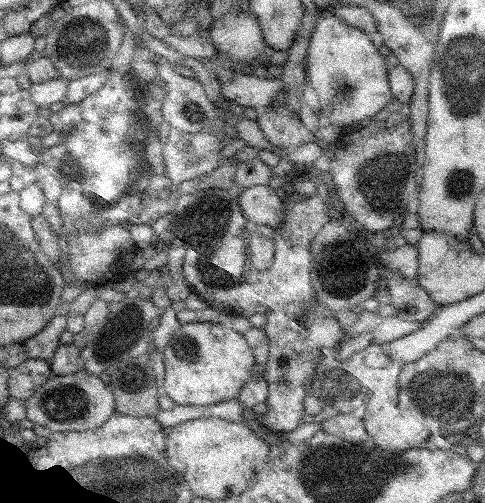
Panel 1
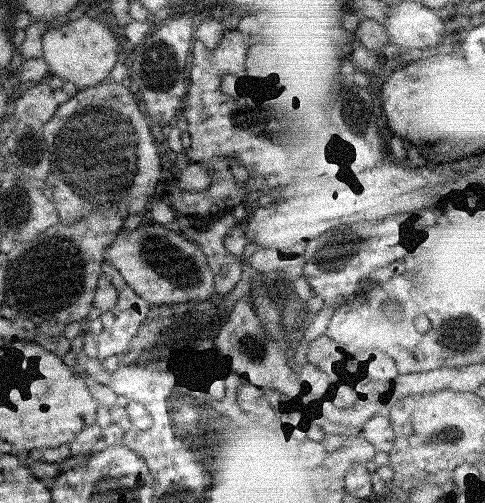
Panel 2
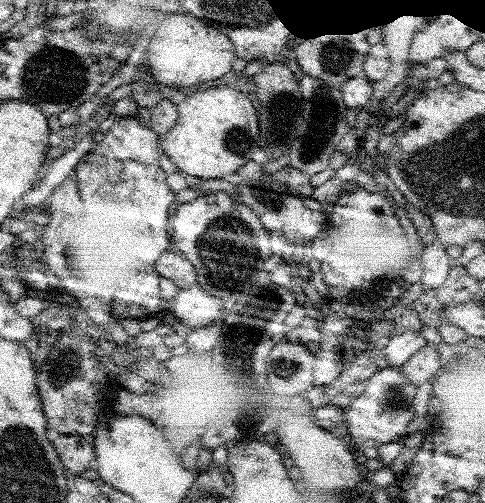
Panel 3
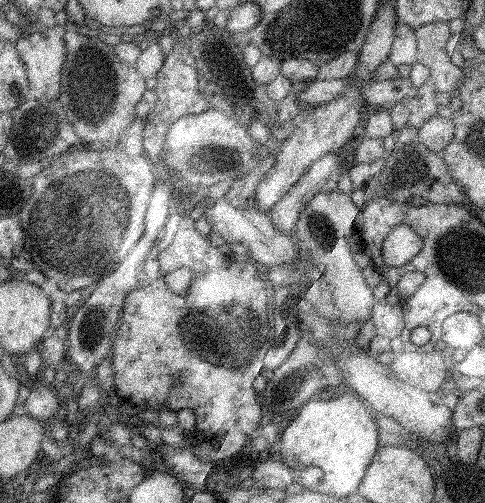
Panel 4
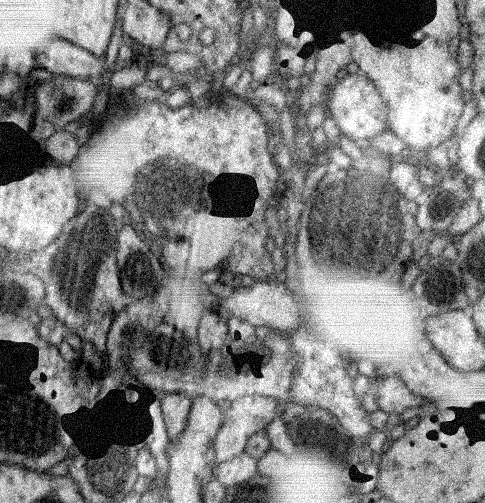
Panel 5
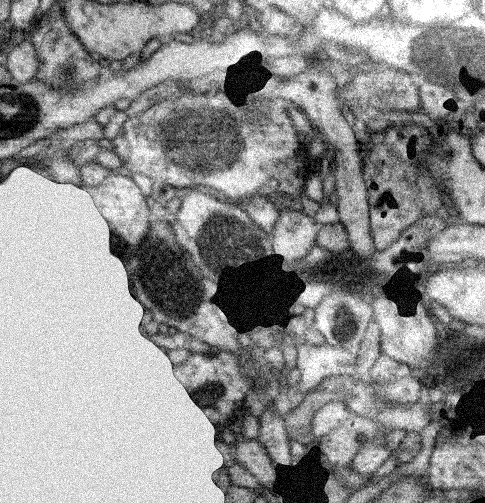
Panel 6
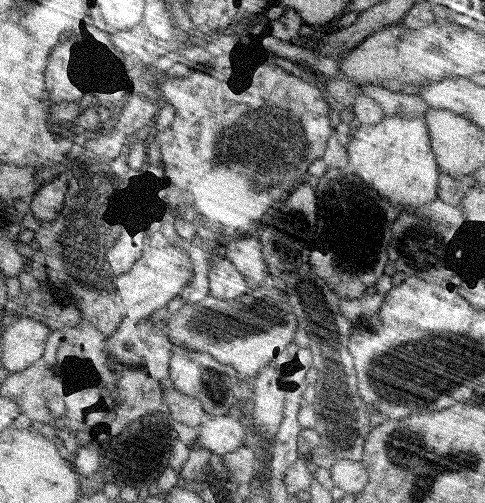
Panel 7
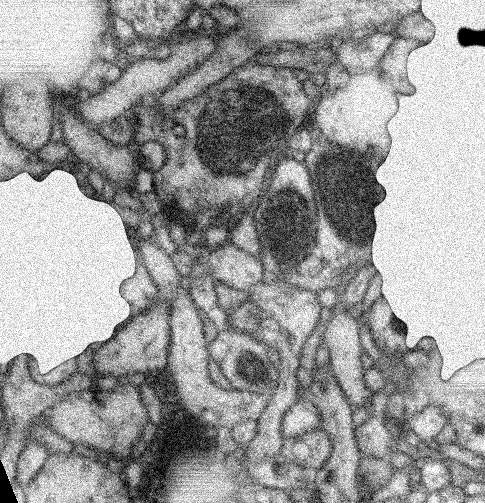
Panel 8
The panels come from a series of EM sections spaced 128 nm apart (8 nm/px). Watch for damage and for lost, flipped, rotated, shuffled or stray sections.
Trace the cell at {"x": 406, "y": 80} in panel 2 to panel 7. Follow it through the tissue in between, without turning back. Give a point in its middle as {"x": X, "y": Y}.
{"x": 396, "y": 158}

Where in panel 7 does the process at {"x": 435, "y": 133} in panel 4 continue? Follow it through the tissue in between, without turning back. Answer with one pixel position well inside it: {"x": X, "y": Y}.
{"x": 351, "y": 477}

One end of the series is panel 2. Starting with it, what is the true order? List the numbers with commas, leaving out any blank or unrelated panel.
2, 4, 5, 7, 8, 6, 3, 1

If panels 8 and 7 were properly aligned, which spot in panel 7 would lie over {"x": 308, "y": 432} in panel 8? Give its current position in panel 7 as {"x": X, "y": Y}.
{"x": 235, "y": 451}

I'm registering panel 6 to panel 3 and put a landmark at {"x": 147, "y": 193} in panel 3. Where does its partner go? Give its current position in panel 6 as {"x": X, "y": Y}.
{"x": 174, "y": 168}

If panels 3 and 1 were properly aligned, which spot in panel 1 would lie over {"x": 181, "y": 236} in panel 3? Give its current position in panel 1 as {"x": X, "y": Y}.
{"x": 242, "y": 259}

